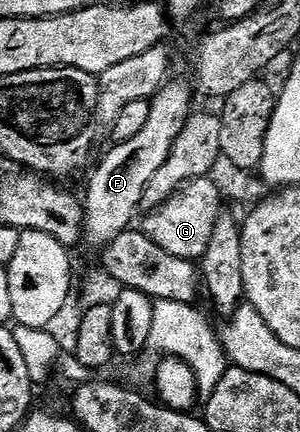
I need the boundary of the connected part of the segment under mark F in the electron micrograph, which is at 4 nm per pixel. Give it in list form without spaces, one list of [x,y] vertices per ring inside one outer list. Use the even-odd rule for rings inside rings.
[[[170,81],[162,86],[161,90],[149,102],[151,116],[147,116],[147,124],[143,132],[126,142],[110,145],[105,159],[92,167],[93,175],[89,178],[89,187],[83,194],[85,207],[85,228],[83,238],[88,242],[101,242],[107,244],[115,240],[124,230],[134,225],[133,217],[141,210],[143,192],[151,181],[151,176],[163,168],[163,160],[171,156],[171,148],[183,132],[185,122],[191,113],[189,105],[193,102],[194,91],[185,82]],[[193,93],[193,94],[192,94]]]

